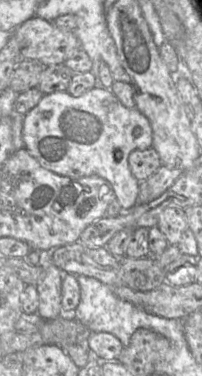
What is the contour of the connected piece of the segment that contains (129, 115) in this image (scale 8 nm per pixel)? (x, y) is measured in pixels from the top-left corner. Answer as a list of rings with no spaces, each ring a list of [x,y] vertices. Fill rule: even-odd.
[[[94,87],[79,97],[72,96],[68,91],[44,95],[37,106],[24,116],[22,134],[27,151],[47,170],[72,179],[99,176],[111,183],[124,210],[138,204],[140,182],[132,175],[128,158],[134,150],[152,147],[152,128],[149,120],[136,107],[126,108],[110,89]]]

